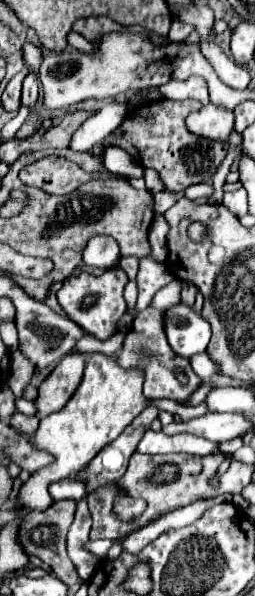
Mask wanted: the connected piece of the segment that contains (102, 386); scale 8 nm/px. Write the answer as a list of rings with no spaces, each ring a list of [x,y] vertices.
[[[104,353],[90,355],[86,369],[84,369],[82,383],[78,385],[68,405],[64,405],[64,409],[56,413],[46,415],[40,421],[40,427],[34,435],[34,445],[38,449],[52,453],[56,461],[50,467],[34,473],[22,485],[20,495],[18,495],[18,505],[22,505],[24,513],[34,511],[34,509],[46,509],[48,505],[52,505],[52,499],[48,495],[48,485],[54,481],[66,479],[70,473],[84,469],[84,465],[88,465],[88,461],[92,461],[92,457],[96,457],[96,453],[104,445],[114,441],[124,431],[124,427],[128,427],[130,421],[140,411],[144,411],[149,404],[180,417],[178,411],[180,411],[181,404],[167,399],[150,400],[143,395],[144,371],[142,373],[140,371],[142,371],[140,367],[138,369],[120,367],[118,355],[104,355]]]

